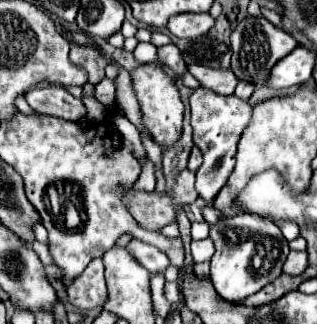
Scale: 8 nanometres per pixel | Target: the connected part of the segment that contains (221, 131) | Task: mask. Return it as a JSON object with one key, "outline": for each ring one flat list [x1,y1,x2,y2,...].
{"outline":[[196,88,190,96,190,108,192,108,192,128,194,128,194,144,202,150,204,162,196,172,196,192,198,196,210,204,220,188,226,184,232,168,234,168,234,154,236,144,246,128,252,106,246,100,240,100,236,96,220,96,216,92,210,92,206,88]]}

